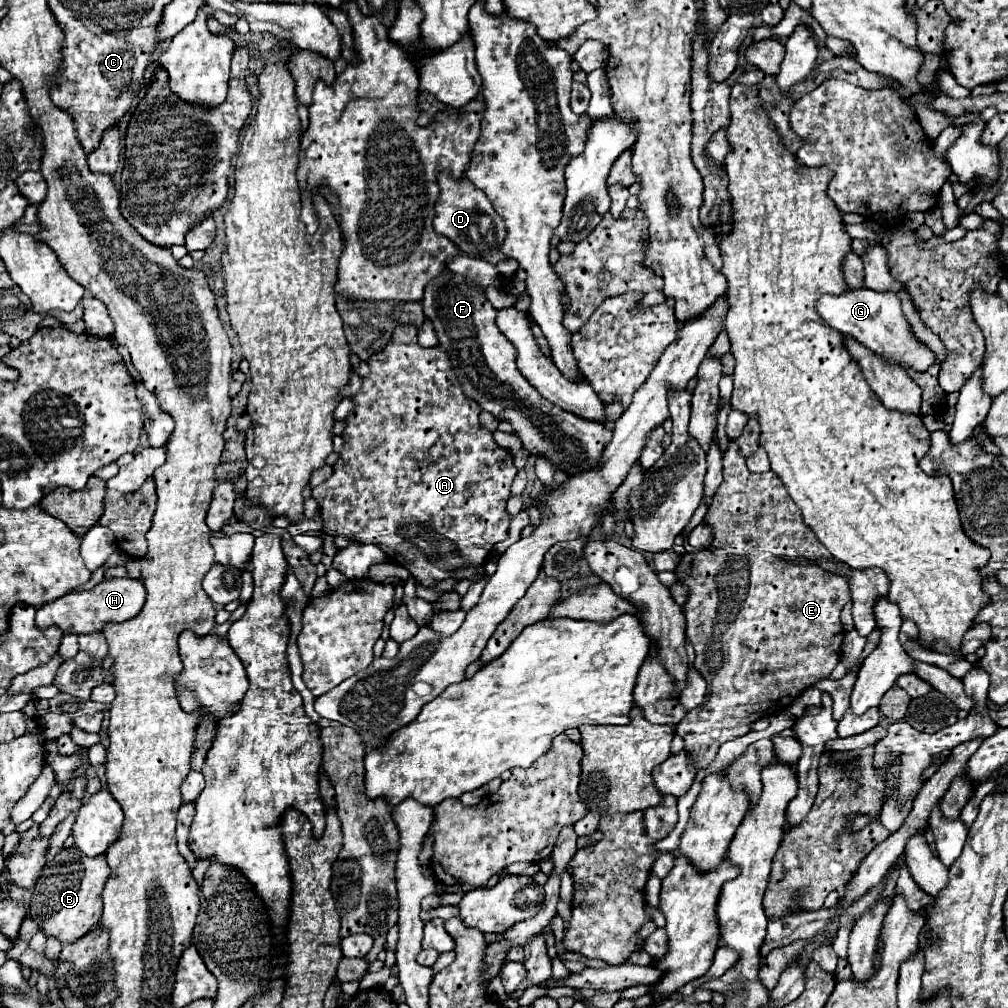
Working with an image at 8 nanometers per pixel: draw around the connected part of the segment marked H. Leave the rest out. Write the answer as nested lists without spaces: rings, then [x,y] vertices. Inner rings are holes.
[[[110,577],[88,591],[70,591],[50,603],[44,603],[36,611],[36,623],[40,627],[58,625],[62,631],[72,631],[72,633],[100,631],[104,623],[126,621],[126,619],[132,619],[134,615],[138,615],[144,601],[146,601],[146,589],[144,589],[142,579]]]

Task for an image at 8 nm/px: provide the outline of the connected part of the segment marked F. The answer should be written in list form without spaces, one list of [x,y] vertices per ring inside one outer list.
[[[440,275],[428,283],[422,299],[424,315],[432,321],[436,337],[440,341],[440,347],[448,351],[450,365],[456,371],[456,377],[460,381],[462,391],[466,397],[472,397],[482,409],[490,411],[494,417],[508,421],[514,427],[514,435],[522,441],[522,447],[532,455],[532,457],[542,457],[550,461],[554,467],[566,471],[568,475],[580,473],[586,465],[598,465],[600,457],[604,453],[604,447],[608,445],[608,439],[612,439],[612,431],[600,423],[600,421],[590,421],[582,419],[574,413],[568,413],[560,409],[558,405],[552,405],[548,399],[544,399],[518,371],[516,367],[516,349],[504,335],[500,335],[494,319],[496,319],[496,309],[492,303],[484,297],[482,289],[468,289],[464,283],[462,275]]]

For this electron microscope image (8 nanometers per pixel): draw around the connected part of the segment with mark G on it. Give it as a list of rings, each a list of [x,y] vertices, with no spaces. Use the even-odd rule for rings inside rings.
[[[848,287],[840,295],[822,295],[816,301],[816,309],[820,317],[838,333],[846,333],[856,337],[870,351],[886,357],[892,363],[902,367],[912,367],[914,371],[926,371],[934,361],[934,353],[922,345],[910,329],[910,323],[902,315],[900,299],[892,291],[874,291],[868,287],[852,289]]]

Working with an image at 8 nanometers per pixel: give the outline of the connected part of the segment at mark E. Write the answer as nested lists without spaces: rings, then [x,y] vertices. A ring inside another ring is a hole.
[[[730,439],[728,449],[722,455],[722,461],[724,461],[724,481],[716,489],[716,493],[712,497],[712,503],[708,507],[708,513],[704,517],[704,523],[714,531],[714,539],[712,539],[712,543],[708,547],[712,551],[712,557],[702,557],[702,553],[684,555],[680,559],[680,563],[678,563],[676,571],[674,571],[678,583],[682,583],[682,585],[686,585],[690,589],[690,595],[686,597],[686,603],[684,603],[684,615],[686,615],[686,621],[688,621],[686,637],[690,639],[690,643],[692,643],[692,647],[696,651],[696,661],[694,661],[696,671],[708,683],[706,703],[696,707],[694,711],[688,711],[686,717],[682,719],[682,723],[676,727],[676,733],[684,739],[684,749],[688,749],[688,753],[694,755],[694,761],[696,761],[698,769],[706,767],[714,759],[718,747],[723,743],[746,735],[750,731],[750,723],[754,723],[754,721],[758,721],[762,717],[770,717],[770,715],[776,715],[776,713],[784,711],[806,687],[814,685],[820,679],[826,679],[832,673],[832,669],[840,661],[840,647],[842,647],[842,639],[844,639],[844,629],[840,625],[840,611],[842,611],[842,607],[846,603],[852,601],[848,577],[842,575],[842,573],[832,573],[832,571],[826,571],[824,567],[820,567],[820,561],[828,559],[830,555],[826,553],[824,545],[816,539],[812,529],[808,529],[808,525],[804,523],[804,519],[800,515],[800,509],[794,505],[790,495],[784,491],[782,479],[776,473],[750,473],[746,463],[744,463],[744,457],[740,453],[740,447],[738,447],[736,439]],[[784,557],[804,559],[806,563],[792,563],[792,561],[786,561]]]

